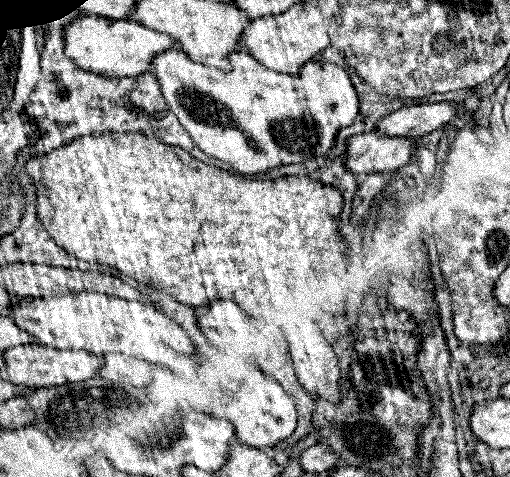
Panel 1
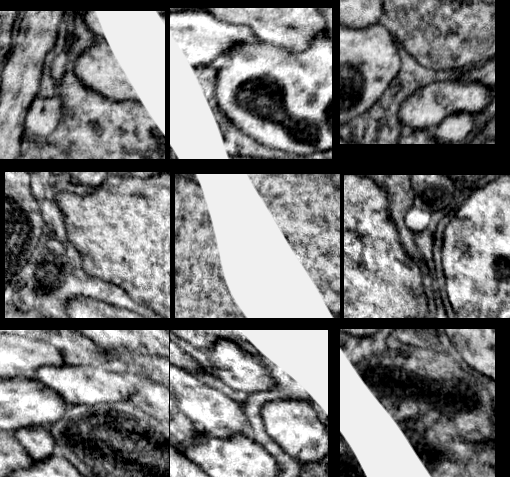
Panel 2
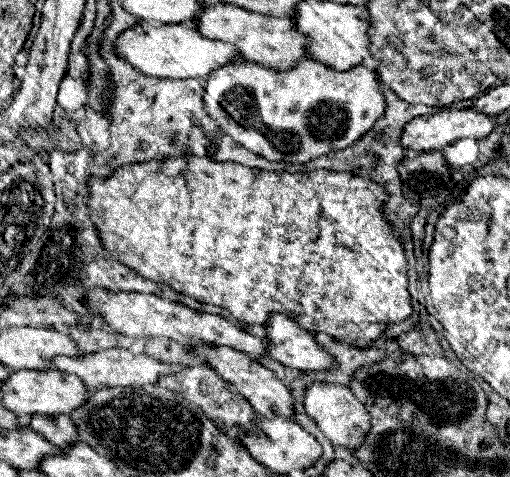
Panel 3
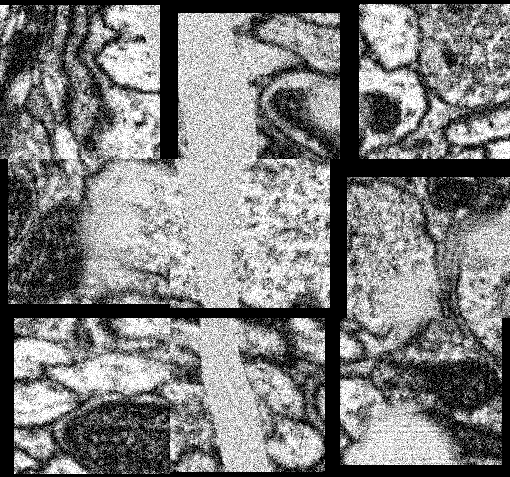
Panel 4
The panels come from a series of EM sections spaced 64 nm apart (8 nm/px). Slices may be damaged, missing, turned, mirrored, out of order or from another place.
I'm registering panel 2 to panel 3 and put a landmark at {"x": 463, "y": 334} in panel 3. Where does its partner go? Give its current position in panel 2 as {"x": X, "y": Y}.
{"x": 466, "y": 334}

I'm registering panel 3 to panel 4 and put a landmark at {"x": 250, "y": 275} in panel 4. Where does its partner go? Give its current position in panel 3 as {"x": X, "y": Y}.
{"x": 239, "y": 291}

